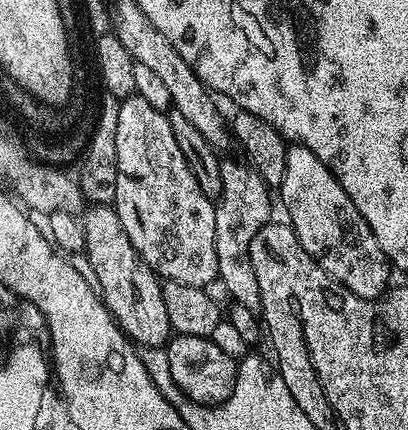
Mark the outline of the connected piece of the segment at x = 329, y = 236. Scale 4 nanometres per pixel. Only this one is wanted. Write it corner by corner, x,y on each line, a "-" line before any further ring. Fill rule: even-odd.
302,145
288,146
287,172
279,193
280,208
281,205
285,208
287,224
295,231
299,243
303,243
303,251
314,257
331,279
372,301
390,288
391,266
371,227
367,227
367,219
359,215
359,207
351,203
351,195
343,191
339,179
335,179
315,151
307,151

